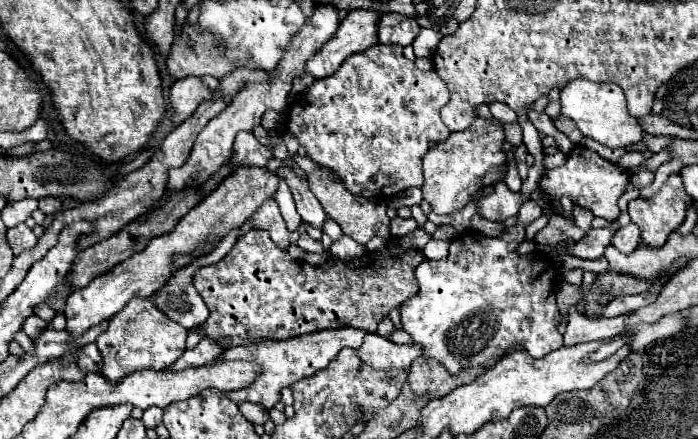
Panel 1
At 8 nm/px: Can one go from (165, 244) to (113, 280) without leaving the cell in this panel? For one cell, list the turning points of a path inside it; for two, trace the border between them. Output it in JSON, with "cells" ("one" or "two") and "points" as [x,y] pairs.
{"cells":"one","points":[[145,273]]}

